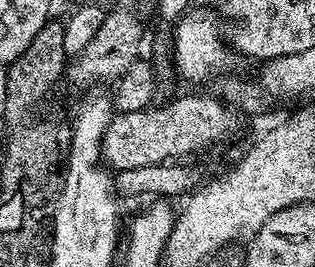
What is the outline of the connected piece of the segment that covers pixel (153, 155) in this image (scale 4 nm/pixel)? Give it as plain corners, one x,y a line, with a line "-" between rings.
190,93
187,97
168,102
160,109
149,107
127,113
115,112
104,131
102,161
111,170
117,171
164,165
189,158
186,157
189,153
198,153
209,145
218,145
237,131
240,113
233,104
230,105
225,105
218,97

